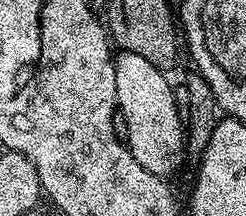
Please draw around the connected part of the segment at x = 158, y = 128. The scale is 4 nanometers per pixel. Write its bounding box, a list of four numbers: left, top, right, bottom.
[114,50,185,179]

